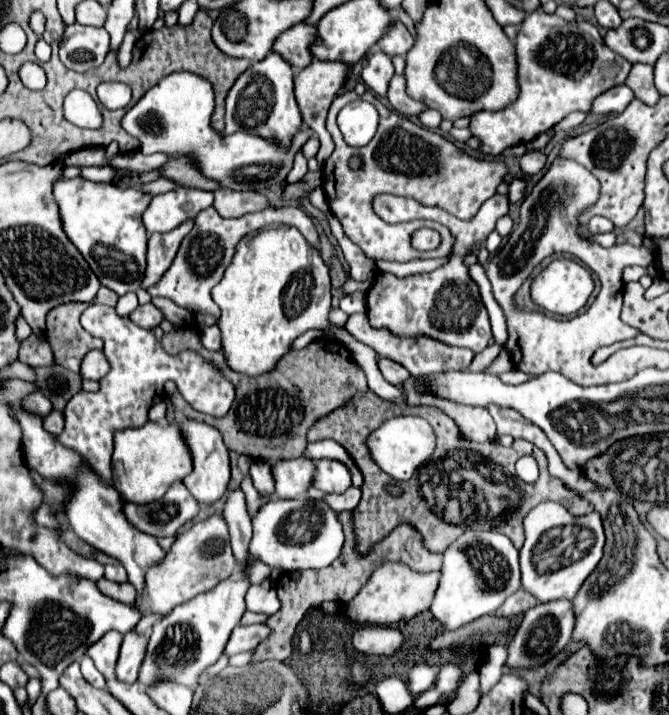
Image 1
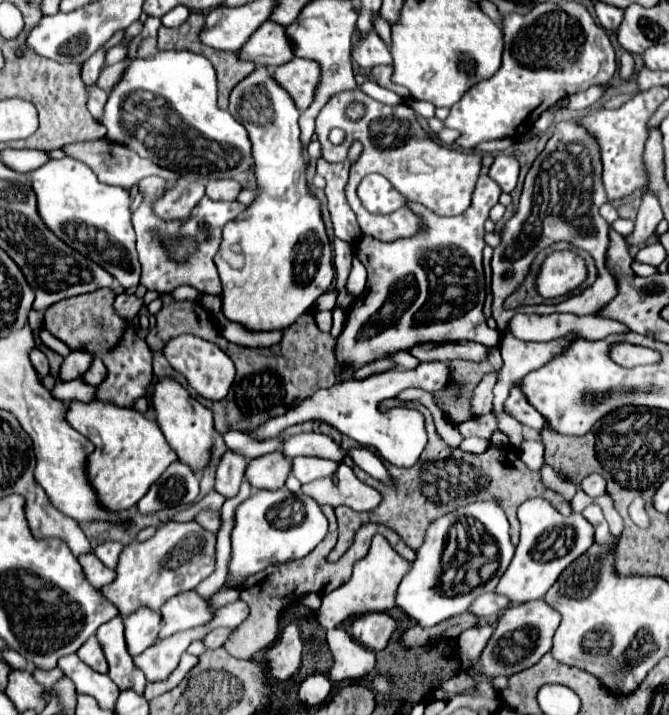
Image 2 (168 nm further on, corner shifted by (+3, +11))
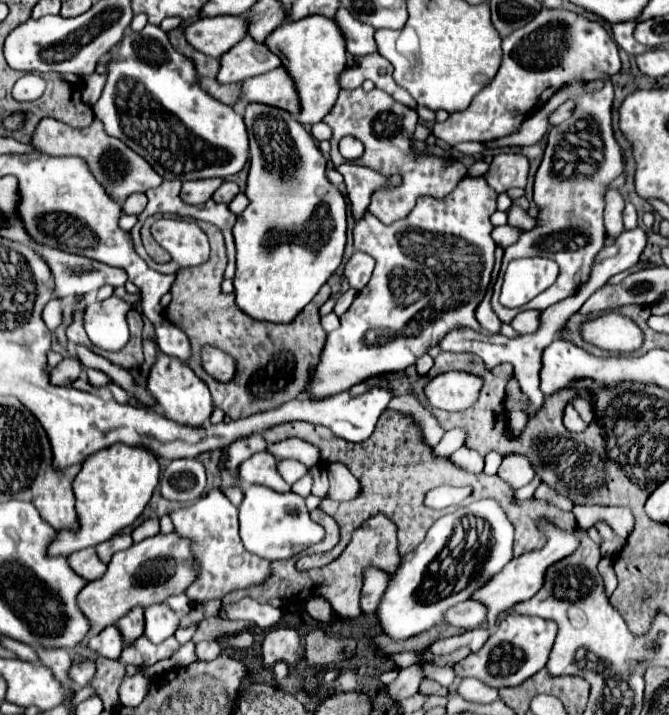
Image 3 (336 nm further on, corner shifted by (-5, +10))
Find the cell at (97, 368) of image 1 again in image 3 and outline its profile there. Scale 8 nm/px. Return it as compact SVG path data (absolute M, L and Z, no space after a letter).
M64 358L56 368L50 370L50 382L54 386L70 386L76 378L82 376L82 364L74 358Z

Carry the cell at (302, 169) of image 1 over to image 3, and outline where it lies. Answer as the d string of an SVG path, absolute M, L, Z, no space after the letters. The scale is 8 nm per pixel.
M306 16L296 22L284 22L264 40L264 44L270 46L270 52L282 58L282 68L290 74L298 98L302 98L298 122L310 126L320 122L338 98L338 76L346 68L346 42L338 24L332 18Z

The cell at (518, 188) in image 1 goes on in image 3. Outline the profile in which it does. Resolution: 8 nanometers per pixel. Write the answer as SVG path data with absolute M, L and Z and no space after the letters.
M500 152L492 158L486 182L496 192L506 192L508 188L524 188L526 178L528 178L526 156L514 152Z

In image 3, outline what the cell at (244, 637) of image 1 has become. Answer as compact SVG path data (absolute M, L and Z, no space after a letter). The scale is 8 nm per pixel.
M212 640L212 642L198 642L196 644L196 658L198 660L204 660L204 662L208 662L208 660L214 660L218 654L220 654L220 644L216 642L216 640Z

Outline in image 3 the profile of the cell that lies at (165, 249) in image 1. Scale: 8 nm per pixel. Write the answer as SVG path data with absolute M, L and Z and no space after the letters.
M206 178L206 180L198 180L198 182L184 182L182 184L182 200L188 204L202 204L206 200L212 198L214 190L222 184L222 178Z

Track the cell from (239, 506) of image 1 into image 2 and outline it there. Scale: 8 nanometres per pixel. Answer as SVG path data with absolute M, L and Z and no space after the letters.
M226 451L218 471L216 471L216 491L224 495L226 499L236 497L240 491L240 483L244 481L244 471L246 471L246 459L234 451Z

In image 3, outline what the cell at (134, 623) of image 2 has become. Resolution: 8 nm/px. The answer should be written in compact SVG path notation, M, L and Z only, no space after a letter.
M164 602L158 606L148 606L146 608L146 628L144 634L152 640L152 642L162 642L168 636L172 636L178 628L178 614L174 614L174 610L170 610L170 606L166 606Z

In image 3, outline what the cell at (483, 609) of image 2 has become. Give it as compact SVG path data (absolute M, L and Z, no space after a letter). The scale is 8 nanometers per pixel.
M472 600L460 602L458 606L452 606L450 610L446 610L446 614L442 616L442 622L460 630L478 628L480 624L486 622L486 606Z

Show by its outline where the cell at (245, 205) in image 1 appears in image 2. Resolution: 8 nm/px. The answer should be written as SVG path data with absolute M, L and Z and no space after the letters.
M213 179L206 185L206 195L212 201L236 201L242 185L233 179Z

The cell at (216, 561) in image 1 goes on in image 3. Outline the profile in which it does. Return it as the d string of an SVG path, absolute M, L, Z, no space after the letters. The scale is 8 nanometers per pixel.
M156 534L132 544L128 550L116 552L108 562L102 578L88 582L78 594L78 608L90 618L90 634L102 632L128 614L134 606L152 606L164 602L172 594L182 594L196 578L196 562L190 554L190 544L172 534Z

